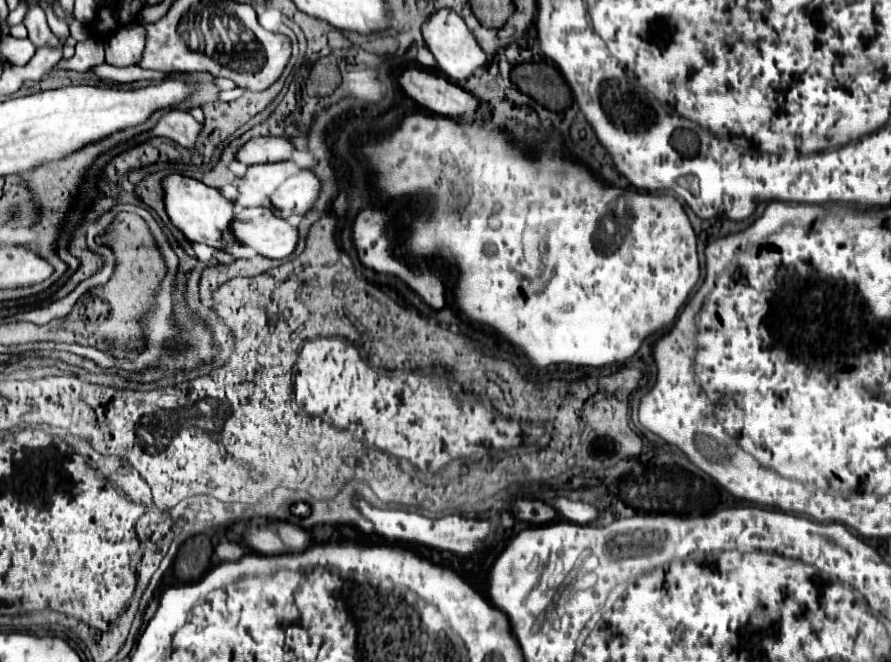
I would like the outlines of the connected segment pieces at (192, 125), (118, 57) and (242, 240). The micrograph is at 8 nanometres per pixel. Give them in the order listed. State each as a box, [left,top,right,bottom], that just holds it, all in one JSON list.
[[149,107,201,147],[105,27,145,67],[231,207,297,259]]

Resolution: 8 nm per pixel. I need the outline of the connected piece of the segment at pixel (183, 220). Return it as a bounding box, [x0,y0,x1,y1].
[161,173,235,247]

